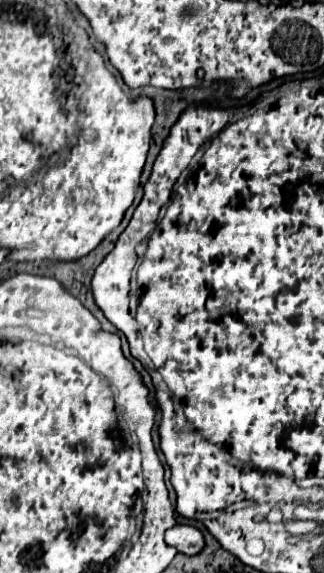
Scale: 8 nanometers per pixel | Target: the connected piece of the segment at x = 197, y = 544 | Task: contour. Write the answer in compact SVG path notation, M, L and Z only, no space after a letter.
M174 525L172 529L166 531L166 543L170 547L176 547L178 553L196 555L204 547L204 537L192 525Z

